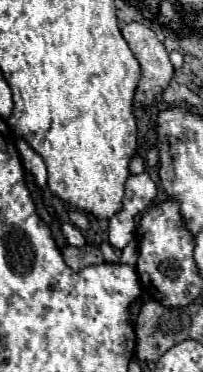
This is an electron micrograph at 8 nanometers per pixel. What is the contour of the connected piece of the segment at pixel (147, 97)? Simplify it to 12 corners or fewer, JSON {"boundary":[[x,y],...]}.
{"boundary":[[139,22],[121,28],[141,64],[135,102],[151,108],[173,78],[155,32]]}

